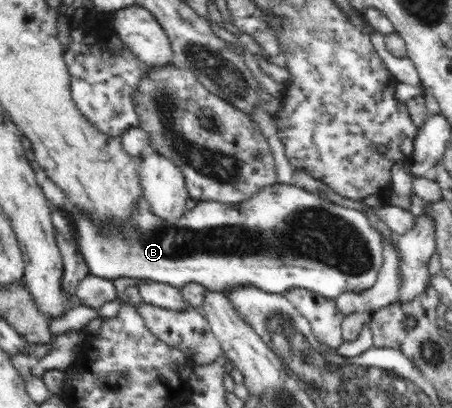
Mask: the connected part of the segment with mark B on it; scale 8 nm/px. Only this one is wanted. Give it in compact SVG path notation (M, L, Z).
M35 166L35 177L38 185L43 190L45 197L48 198L49 205L52 209L60 210L64 212L68 218L72 218L74 222L75 242L77 243L77 251L82 256L82 259L86 262L90 274L96 277L110 279L114 281L116 278L138 278L139 280L152 280L158 283L164 283L171 287L182 289L182 287L188 285L188 283L198 283L202 285L206 290L213 290L220 293L226 293L237 286L254 286L254 288L260 289L260 291L266 294L284 294L290 289L302 289L318 293L323 297L336 299L338 295L342 293L358 293L370 290L378 279L378 272L383 266L383 238L382 235L370 226L367 215L354 209L346 209L346 207L340 207L332 203L326 198L322 198L312 192L306 191L304 188L294 184L282 184L274 183L264 187L258 194L250 197L242 203L221 203L215 201L198 201L196 207L191 211L186 211L180 219L176 219L174 223L161 223L158 219L153 219L152 214L147 210L138 210L138 213L134 213L126 224L130 224L124 231L115 231L115 227L99 227L99 223L93 221L83 213L82 211L75 211L75 207L69 205L68 198L62 192L62 189L58 185L55 185L45 173L44 170Z

